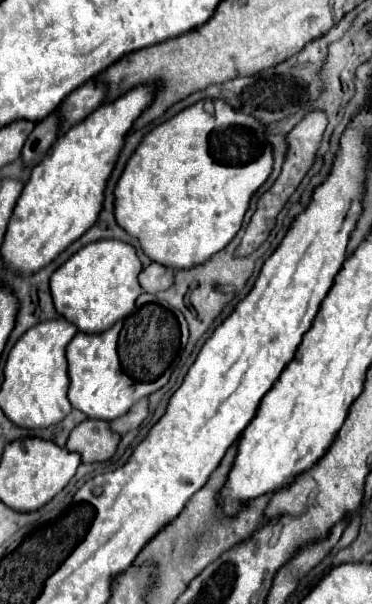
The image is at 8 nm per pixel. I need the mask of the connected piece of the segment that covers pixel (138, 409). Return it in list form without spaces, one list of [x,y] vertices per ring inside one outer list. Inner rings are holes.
[[[141,399],[141,401],[137,401],[125,415],[109,421],[109,429],[111,429],[111,431],[117,431],[119,435],[125,435],[125,433],[137,429],[137,427],[143,423],[143,419],[147,417],[147,413],[149,413],[149,409],[147,409],[147,399]]]

